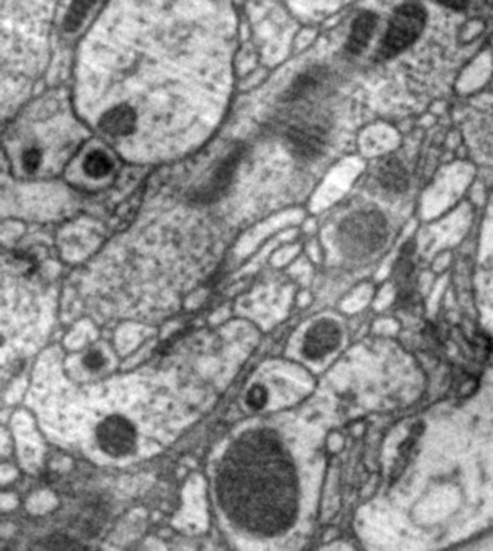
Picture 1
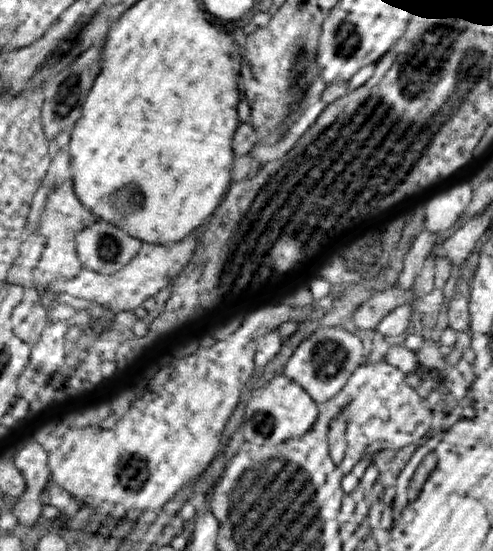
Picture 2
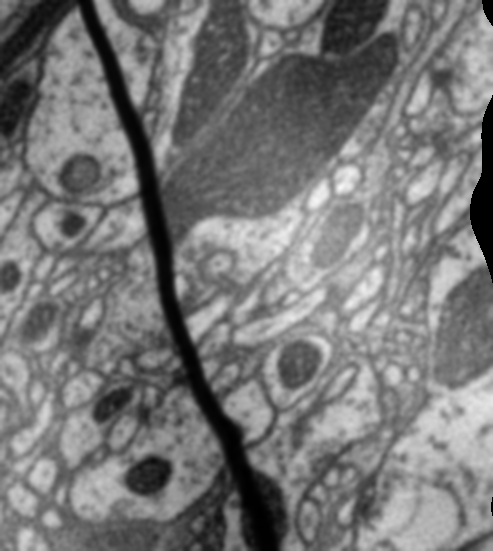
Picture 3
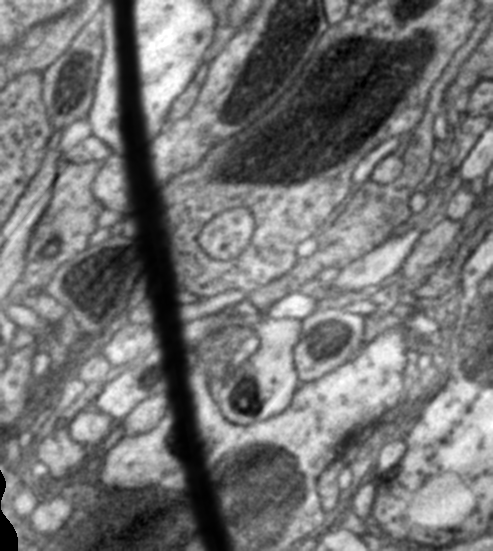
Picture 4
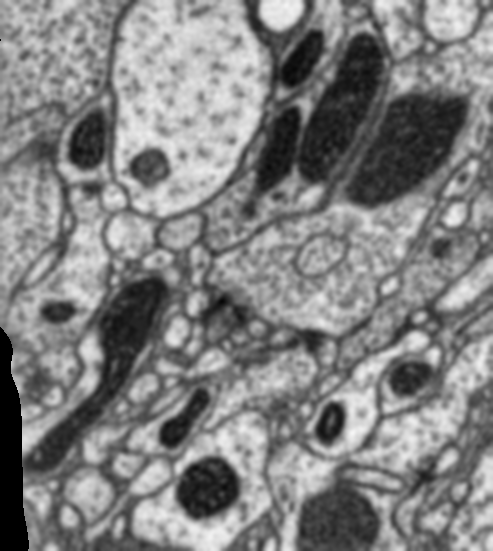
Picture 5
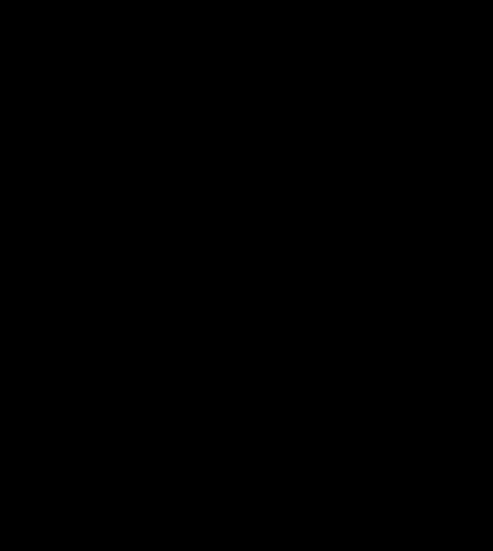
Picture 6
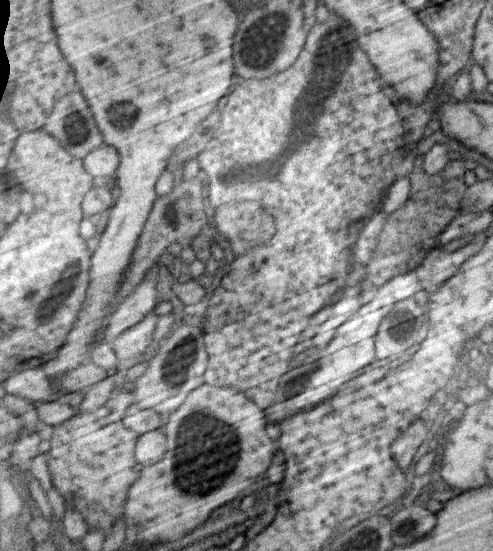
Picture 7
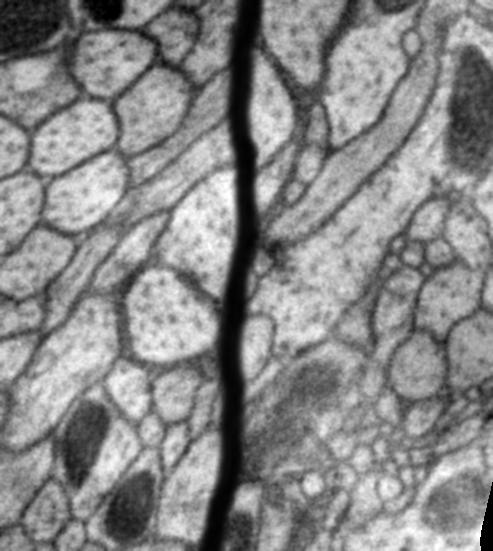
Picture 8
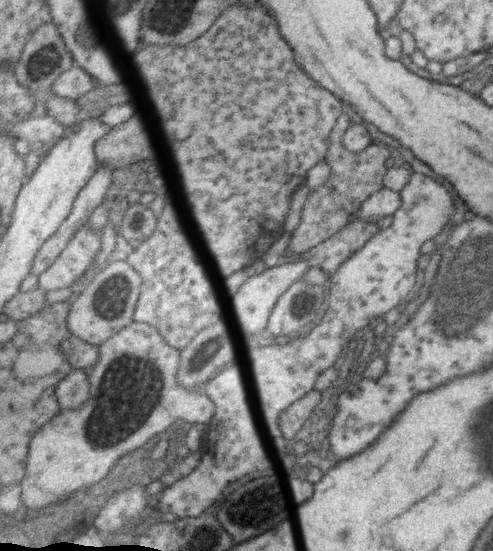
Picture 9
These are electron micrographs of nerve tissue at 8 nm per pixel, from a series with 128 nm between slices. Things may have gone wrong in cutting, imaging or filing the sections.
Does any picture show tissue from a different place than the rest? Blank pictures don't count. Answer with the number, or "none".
8

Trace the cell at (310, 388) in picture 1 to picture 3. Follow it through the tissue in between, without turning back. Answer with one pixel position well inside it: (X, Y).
(244, 419)

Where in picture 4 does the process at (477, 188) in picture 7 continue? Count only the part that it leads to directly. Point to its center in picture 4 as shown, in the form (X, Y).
(388, 259)

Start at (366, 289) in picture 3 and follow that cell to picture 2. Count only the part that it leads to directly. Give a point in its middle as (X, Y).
(376, 310)

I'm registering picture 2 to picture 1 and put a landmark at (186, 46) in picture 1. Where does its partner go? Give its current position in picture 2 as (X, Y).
(194, 117)

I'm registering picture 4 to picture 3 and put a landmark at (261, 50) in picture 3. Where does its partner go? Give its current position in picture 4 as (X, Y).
(323, 23)

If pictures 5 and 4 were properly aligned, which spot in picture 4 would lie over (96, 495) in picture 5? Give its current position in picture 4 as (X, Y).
(66, 451)

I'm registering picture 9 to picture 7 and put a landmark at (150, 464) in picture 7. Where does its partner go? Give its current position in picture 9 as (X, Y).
(72, 396)

